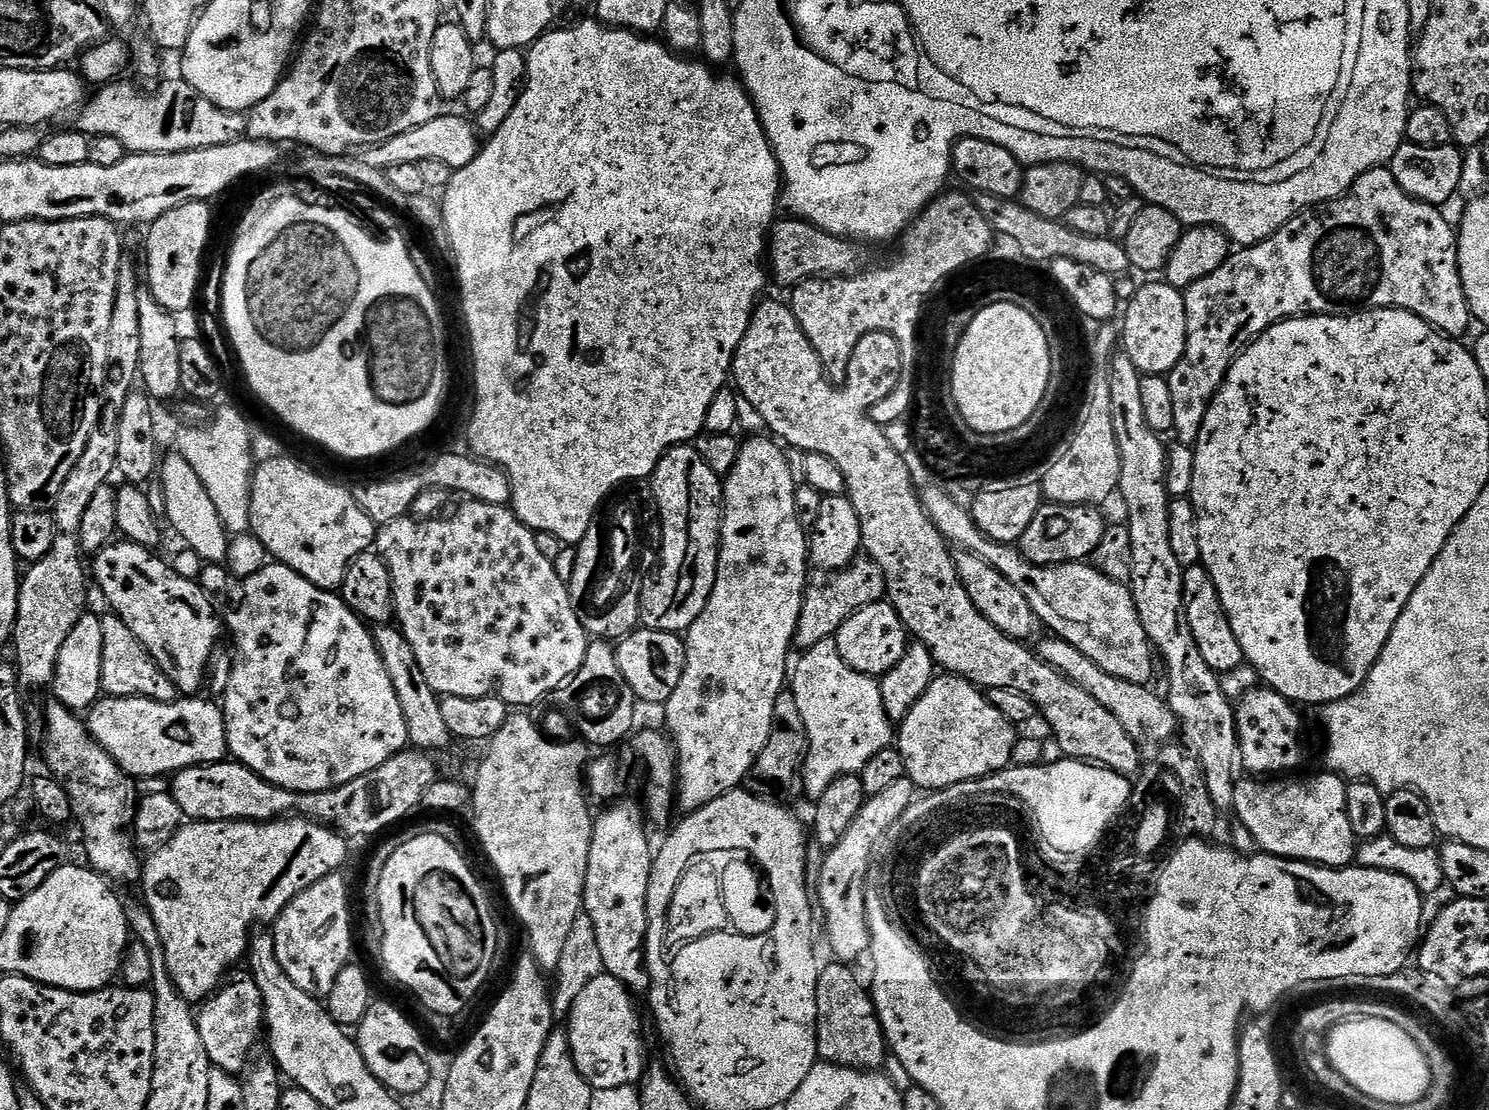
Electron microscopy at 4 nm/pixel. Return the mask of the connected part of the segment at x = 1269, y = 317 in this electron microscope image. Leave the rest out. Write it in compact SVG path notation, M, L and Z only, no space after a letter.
M1381 166L1371 168L1362 178L1358 178L1351 190L1336 200L1328 200L1324 204L1318 204L1314 208L1308 208L1300 212L1282 230L1278 230L1270 238L1266 238L1257 244L1250 244L1233 251L1214 274L1206 274L1206 278L1198 278L1189 288L1183 289L1184 301L1186 302L1186 350L1174 366L1174 370L1168 373L1168 385L1170 386L1170 398L1174 401L1174 426L1172 432L1175 439L1182 444L1195 445L1198 434L1202 430L1202 422L1206 422L1206 410L1210 402L1218 394L1230 366L1240 355L1242 349L1251 344L1256 337L1280 320L1290 320L1294 316L1342 316L1351 314L1357 310L1370 308L1405 308L1407 312L1418 314L1427 324L1441 331L1446 336L1453 338L1463 337L1463 332L1468 327L1473 327L1472 311L1466 302L1466 290L1462 286L1460 277L1460 267L1458 266L1458 250L1456 241L1458 232L1455 227L1448 225L1448 220L1443 216L1441 209L1435 204L1427 204L1421 200L1415 200L1413 196L1408 196L1406 190L1398 184L1391 167Z

